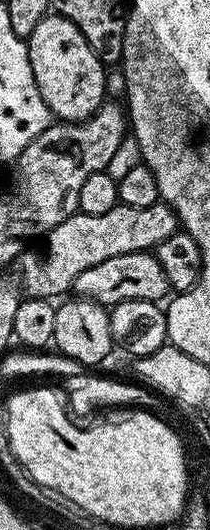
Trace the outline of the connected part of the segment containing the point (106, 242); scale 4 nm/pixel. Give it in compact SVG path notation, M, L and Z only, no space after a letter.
M120 203L105 215L74 213L72 217L65 219L65 223L57 223L57 227L49 230L36 244L40 244L36 249L28 248L22 254L18 262L19 269L23 272L22 292L27 297L62 298L62 293L74 286L81 271L89 271L89 267L97 267L97 263L105 263L105 259L113 259L113 255L154 250L155 246L169 239L169 235L180 232L180 229L177 215L162 203L149 207Z

